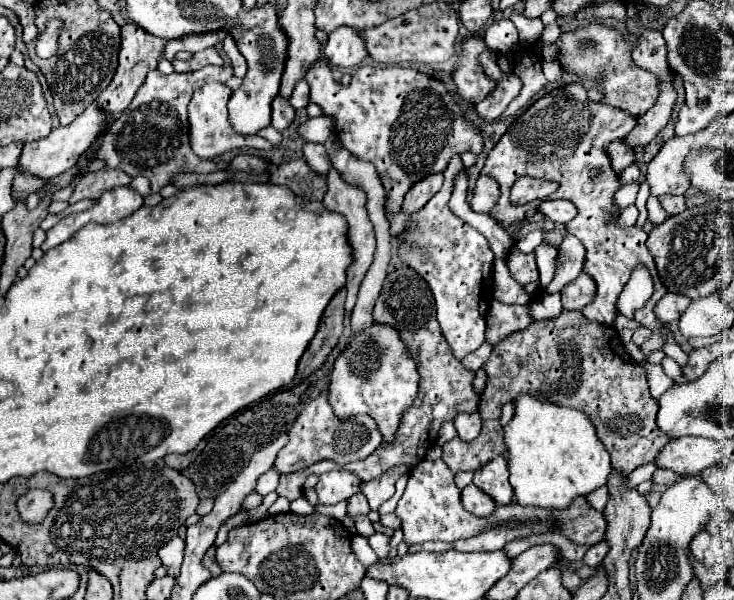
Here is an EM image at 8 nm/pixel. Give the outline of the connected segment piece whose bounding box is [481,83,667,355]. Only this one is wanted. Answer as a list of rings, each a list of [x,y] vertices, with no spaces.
[[[581,83],[563,85],[551,91],[549,95],[545,95],[543,99],[535,101],[525,113],[521,113],[513,121],[509,131],[501,137],[501,141],[489,153],[485,167],[481,169],[481,175],[489,175],[497,179],[499,183],[499,191],[501,191],[499,199],[493,211],[489,211],[489,215],[499,225],[521,221],[529,209],[537,209],[541,203],[541,201],[531,201],[519,207],[513,207],[509,203],[509,191],[519,177],[531,175],[535,179],[559,183],[559,189],[553,195],[549,195],[549,199],[569,199],[577,207],[578,215],[567,223],[566,230],[585,245],[587,259],[585,259],[583,271],[591,275],[597,283],[597,295],[593,303],[589,303],[583,309],[583,315],[589,317],[591,321],[597,321],[601,325],[613,325],[619,313],[617,297],[627,285],[633,269],[637,265],[643,265],[651,273],[653,283],[655,283],[655,293],[645,303],[645,307],[639,309],[639,317],[635,317],[635,321],[653,329],[653,339],[649,339],[640,346],[645,355],[649,355],[651,351],[663,347],[663,337],[659,333],[659,327],[665,327],[665,325],[657,321],[657,317],[653,315],[653,307],[667,291],[661,285],[653,257],[645,247],[647,233],[641,231],[639,227],[621,229],[617,221],[613,221],[617,217],[613,211],[613,195],[621,187],[621,183],[619,183],[617,173],[611,169],[609,157],[605,153],[607,143],[617,141],[617,139],[621,141],[635,125],[637,125],[637,119],[631,117],[629,113],[603,105],[603,103],[591,103]]]

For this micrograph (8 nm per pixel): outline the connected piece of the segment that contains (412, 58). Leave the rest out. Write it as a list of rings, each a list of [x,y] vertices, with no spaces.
[[[429,3],[407,11],[401,17],[389,19],[373,29],[361,31],[361,39],[369,51],[369,57],[381,65],[405,65],[405,63],[445,63],[457,55],[459,17],[447,3]]]

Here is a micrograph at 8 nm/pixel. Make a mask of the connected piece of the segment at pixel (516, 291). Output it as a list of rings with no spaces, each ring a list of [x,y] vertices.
[[[495,259],[493,263],[493,297],[501,303],[519,303],[519,305],[529,305],[533,295],[525,293],[521,285],[517,285],[515,279],[511,279],[509,269],[503,259]]]

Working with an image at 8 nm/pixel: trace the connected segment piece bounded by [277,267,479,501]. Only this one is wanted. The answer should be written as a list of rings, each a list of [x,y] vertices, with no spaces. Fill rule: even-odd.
[[[399,267],[391,271],[385,277],[381,295],[377,299],[377,305],[373,309],[373,319],[381,325],[395,327],[401,335],[401,341],[405,341],[405,347],[409,347],[409,353],[413,361],[417,363],[419,371],[419,391],[417,399],[411,403],[409,409],[405,409],[405,415],[401,415],[401,429],[397,429],[397,435],[393,437],[393,443],[383,443],[377,447],[369,459],[337,465],[333,461],[321,461],[317,465],[311,465],[305,471],[297,471],[291,475],[281,475],[281,485],[277,487],[277,495],[287,497],[289,501],[295,501],[302,495],[305,479],[315,473],[323,475],[327,471],[353,471],[363,481],[371,481],[387,473],[389,469],[403,465],[407,469],[413,469],[417,463],[425,459],[427,449],[437,441],[439,427],[445,421],[451,421],[457,413],[473,413],[477,411],[479,395],[473,391],[473,379],[475,373],[465,369],[459,359],[455,359],[449,343],[445,343],[445,337],[441,335],[441,327],[435,317],[435,299],[427,285],[427,281],[413,271],[411,267]]]

